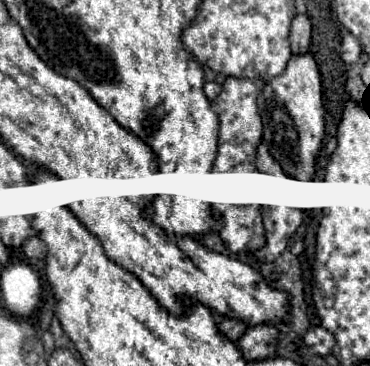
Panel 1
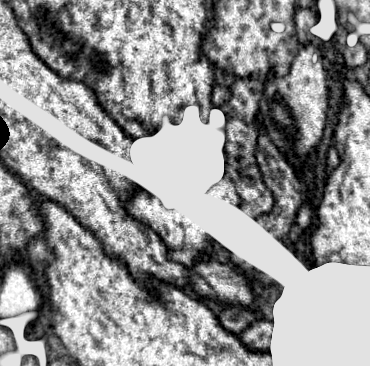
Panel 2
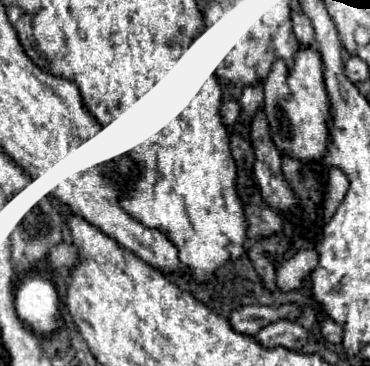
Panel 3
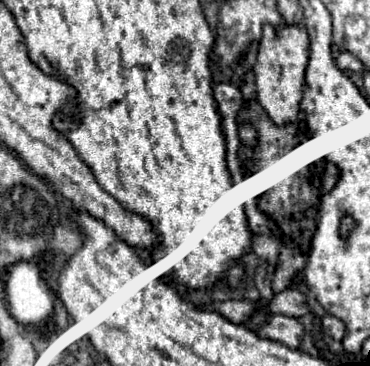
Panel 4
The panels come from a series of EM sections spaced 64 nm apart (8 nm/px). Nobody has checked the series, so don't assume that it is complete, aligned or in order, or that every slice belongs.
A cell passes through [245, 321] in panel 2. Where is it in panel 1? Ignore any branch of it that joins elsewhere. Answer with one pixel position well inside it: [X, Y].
[232, 328]

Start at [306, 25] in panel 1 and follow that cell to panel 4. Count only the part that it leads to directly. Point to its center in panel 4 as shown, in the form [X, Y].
[288, 3]

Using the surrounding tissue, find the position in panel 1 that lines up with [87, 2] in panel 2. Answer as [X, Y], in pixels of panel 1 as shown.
[81, 0]

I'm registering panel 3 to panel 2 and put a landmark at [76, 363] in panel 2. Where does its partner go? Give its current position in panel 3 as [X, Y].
[93, 365]

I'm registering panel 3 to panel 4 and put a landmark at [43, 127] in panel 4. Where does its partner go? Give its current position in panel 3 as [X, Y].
[43, 129]

